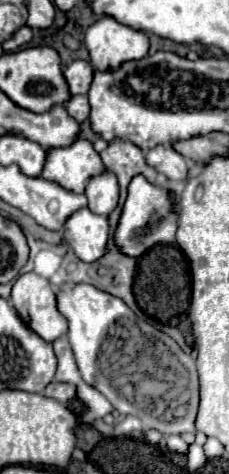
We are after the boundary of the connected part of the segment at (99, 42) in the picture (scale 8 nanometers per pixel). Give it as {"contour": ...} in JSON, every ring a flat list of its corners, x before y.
{"contour":[[102,16,86,30,86,48,90,52,90,64,96,70,118,68,126,60,140,60,148,54,148,36,140,30,132,30,112,16]]}

